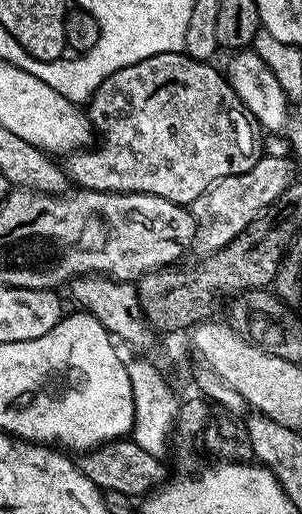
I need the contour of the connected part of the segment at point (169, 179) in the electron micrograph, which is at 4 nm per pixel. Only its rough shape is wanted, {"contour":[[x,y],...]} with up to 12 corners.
{"contour":[[180,51],[109,75],[103,145],[68,180],[191,207],[261,156],[256,122]]}

